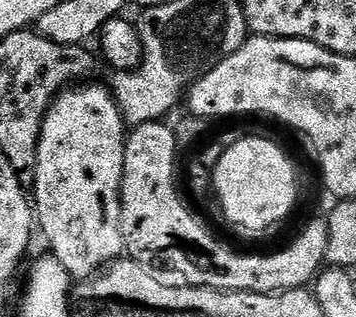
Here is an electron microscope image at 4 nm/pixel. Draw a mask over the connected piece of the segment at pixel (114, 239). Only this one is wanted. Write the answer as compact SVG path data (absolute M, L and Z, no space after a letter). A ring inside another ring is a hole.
M79 83L74 87L64 88L63 92L52 101L47 108L47 113L43 117L43 126L39 132L39 146L35 152L35 193L33 189L33 212L37 218L37 229L43 232L43 237L47 240L50 256L57 258L61 267L65 267L67 274L73 279L86 279L96 276L108 265L120 260L124 256L123 232L121 231L121 207L119 206L119 192L123 182L123 147L125 144L125 126L123 116L119 113L119 108L115 98L111 95L111 90L106 84L87 85L91 83Z

